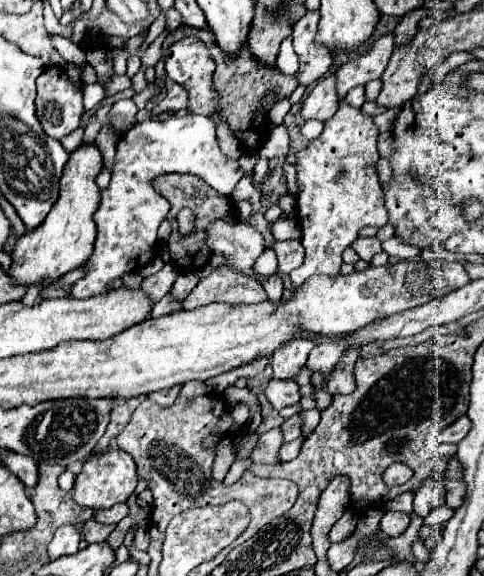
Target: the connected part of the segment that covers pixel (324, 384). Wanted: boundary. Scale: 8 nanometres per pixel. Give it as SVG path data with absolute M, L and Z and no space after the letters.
M353 347L349 349L349 351L344 353L333 373L327 375L314 373L311 377L311 383L324 389L332 396L352 393L356 387L353 368L359 357L359 351L360 348Z

